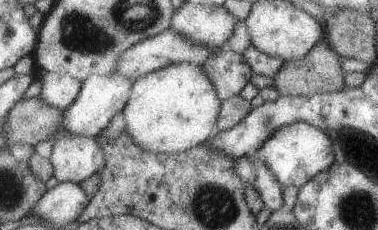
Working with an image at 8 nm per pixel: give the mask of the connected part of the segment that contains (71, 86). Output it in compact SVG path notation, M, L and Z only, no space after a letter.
M42 72L39 75L42 92L39 98L50 106L65 111L79 95L82 82L66 73Z

